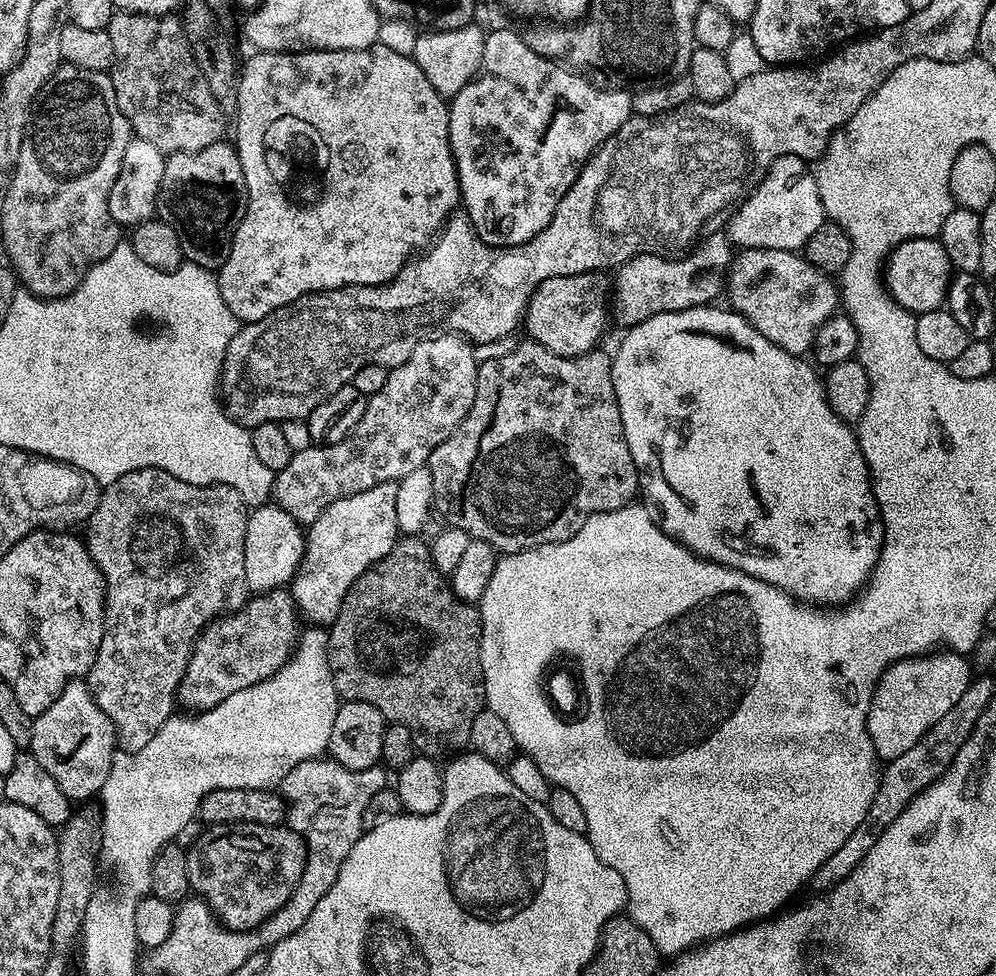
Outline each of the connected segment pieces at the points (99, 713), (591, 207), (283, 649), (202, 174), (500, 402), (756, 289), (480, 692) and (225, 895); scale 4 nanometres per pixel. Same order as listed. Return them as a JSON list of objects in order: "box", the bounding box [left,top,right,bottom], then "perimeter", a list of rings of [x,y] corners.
[{"box":[30,679,117,802],"perimeter":[[[83,679],[70,681],[62,690],[62,694],[58,694],[58,698],[50,702],[50,706],[42,715],[32,721],[30,755],[38,758],[38,762],[42,762],[46,774],[50,774],[54,782],[58,782],[62,794],[66,794],[73,802],[88,800],[91,796],[93,799],[103,790],[106,778],[112,769],[112,756],[117,751],[116,728],[110,722],[110,718],[106,718],[102,706],[98,706],[98,702],[92,697],[92,692]]]},{"box":[220,184,634,430],"perimeter":[[[573,184],[571,190],[562,198],[562,202],[548,226],[543,228],[530,242],[519,244],[513,248],[494,248],[486,242],[482,242],[482,238],[478,238],[478,234],[467,215],[453,214],[448,217],[448,223],[444,225],[431,247],[405,264],[403,270],[397,274],[396,279],[391,284],[351,284],[345,288],[335,288],[329,292],[313,292],[303,296],[301,300],[295,300],[278,310],[274,310],[274,314],[270,314],[258,322],[244,324],[237,331],[236,337],[230,342],[224,359],[220,391],[225,412],[231,420],[236,420],[249,430],[257,428],[260,424],[280,424],[285,420],[304,420],[322,401],[333,396],[338,389],[351,384],[354,374],[358,374],[358,370],[362,370],[364,364],[380,364],[389,370],[397,368],[402,362],[406,362],[406,358],[410,358],[416,343],[419,340],[427,340],[430,334],[455,332],[471,340],[473,345],[501,340],[506,335],[505,329],[488,328],[488,312],[492,316],[513,316],[516,322],[523,321],[524,313],[528,311],[528,303],[538,290],[538,286],[542,286],[542,282],[546,282],[546,278],[608,270],[611,269],[611,264],[619,266],[634,259],[633,252],[624,252],[624,248],[620,248],[620,236],[616,236],[616,228],[612,228],[612,220],[604,220],[604,224],[596,224],[596,204],[604,204],[604,200],[600,200],[600,188],[579,188],[579,186]]]},{"box":[179,588,298,710],"perimeter":[[[275,588],[273,592],[267,594],[253,595],[243,608],[237,608],[235,612],[221,615],[213,620],[200,633],[192,648],[186,674],[180,683],[179,703],[192,708],[188,710],[212,708],[230,694],[238,694],[238,690],[246,690],[257,684],[259,680],[271,678],[296,651],[298,643],[296,620],[298,621],[296,604],[292,601],[291,591],[284,588]]]},{"box":[156,139,248,270],"perimeter":[[[227,139],[215,140],[210,146],[206,146],[197,152],[174,152],[164,161],[164,173],[162,174],[162,186],[156,199],[156,210],[159,219],[173,224],[182,242],[185,261],[189,264],[197,264],[209,270],[218,270],[230,258],[230,246],[238,226],[244,221],[244,215],[248,209],[248,187],[246,186],[246,174],[242,170],[240,156],[236,153]]]},{"box":[426,342,640,553],"perimeter":[[[535,342],[517,343],[514,350],[502,354],[498,358],[481,360],[478,364],[478,386],[474,406],[466,414],[466,418],[430,454],[426,467],[434,478],[435,511],[445,516],[451,527],[462,530],[473,540],[486,542],[497,553],[521,552],[523,548],[535,548],[538,544],[553,544],[568,540],[593,516],[595,512],[613,512],[633,503],[640,492],[640,472],[632,461],[630,446],[626,446],[626,434],[622,430],[622,414],[618,410],[618,398],[614,394],[612,381],[612,356],[609,353],[593,350],[584,356],[563,356],[554,354],[554,350],[546,350],[546,346]]]},{"box":[726,249,842,356],"perimeter":[[[743,249],[733,259],[732,269],[728,272],[726,300],[727,296],[731,311],[739,312],[745,320],[752,323],[758,334],[770,338],[774,346],[786,350],[792,356],[811,353],[818,328],[822,326],[822,322],[826,322],[826,318],[837,315],[842,304],[837,281],[829,273],[815,268],[799,251],[786,249]]]},{"box":[328,538,485,758],"perimeter":[[[400,538],[396,545],[376,564],[371,564],[354,582],[354,586],[346,594],[342,606],[338,610],[336,619],[330,625],[328,632],[328,665],[332,671],[332,681],[336,687],[337,697],[345,701],[357,700],[374,706],[384,716],[385,721],[401,724],[412,731],[414,746],[421,756],[433,758],[447,757],[449,754],[459,753],[468,748],[470,738],[470,722],[485,707],[484,675],[480,665],[480,613],[471,603],[457,600],[452,592],[445,573],[439,572],[432,560],[432,550],[420,538]]]},{"box":[188,824,308,932],"perimeter":[[[214,824],[193,842],[188,853],[188,886],[206,901],[217,920],[235,932],[248,932],[266,922],[290,898],[306,866],[308,846],[294,829],[274,824]]]}]

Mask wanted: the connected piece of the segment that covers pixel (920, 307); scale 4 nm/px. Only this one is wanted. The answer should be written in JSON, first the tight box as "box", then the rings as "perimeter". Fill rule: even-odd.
{"box":[883,236,954,314],"perimeter":[[[927,236],[902,242],[888,255],[883,270],[884,286],[888,293],[907,312],[919,314],[941,307],[948,299],[954,267],[939,238]]]}

